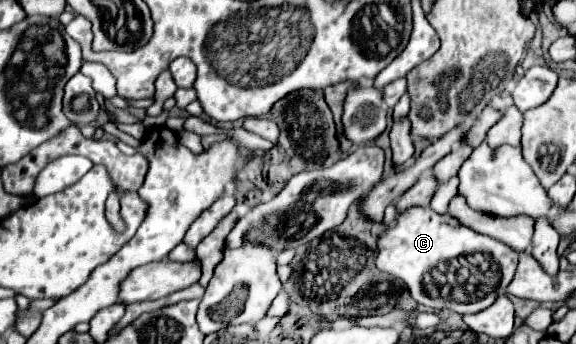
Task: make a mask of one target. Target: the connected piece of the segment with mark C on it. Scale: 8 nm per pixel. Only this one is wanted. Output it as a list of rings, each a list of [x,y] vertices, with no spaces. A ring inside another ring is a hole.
[[[409,208],[403,214],[399,214],[397,226],[385,230],[379,236],[377,244],[379,244],[377,268],[403,280],[417,302],[435,302],[435,298],[431,298],[425,290],[425,274],[429,274],[439,262],[479,254],[481,256],[479,262],[487,262],[487,266],[491,264],[491,270],[507,270],[507,284],[513,280],[519,262],[519,254],[509,246],[489,236],[477,234],[475,230],[459,224],[459,220],[453,218],[451,214],[437,214],[431,208]]]

